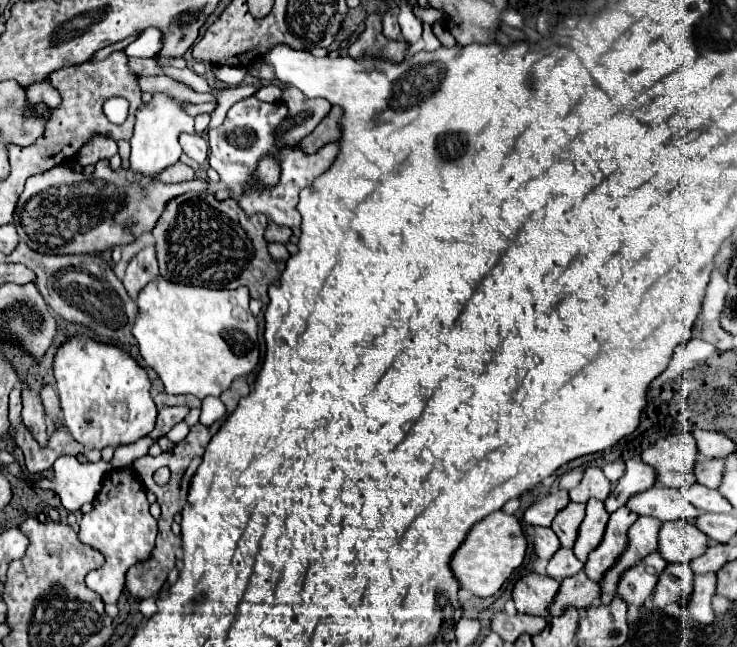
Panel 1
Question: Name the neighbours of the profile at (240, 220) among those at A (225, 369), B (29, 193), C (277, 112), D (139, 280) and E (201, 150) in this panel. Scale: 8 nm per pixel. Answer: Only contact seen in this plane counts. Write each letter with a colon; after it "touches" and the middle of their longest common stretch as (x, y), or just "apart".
A: touches (206, 286)
B: touches (173, 198)
C: touches (245, 213)
D: touches (156, 257)
E: apart

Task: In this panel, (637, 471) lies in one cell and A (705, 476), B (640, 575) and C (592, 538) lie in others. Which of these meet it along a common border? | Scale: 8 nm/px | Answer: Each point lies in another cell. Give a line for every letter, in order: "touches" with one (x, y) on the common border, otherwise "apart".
A: apart
B: apart
C: touches (605, 508)

